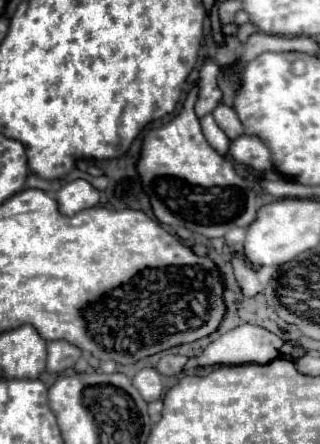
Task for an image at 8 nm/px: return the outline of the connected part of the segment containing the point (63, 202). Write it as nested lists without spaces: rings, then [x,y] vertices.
[[[73,180],[57,192],[59,212],[65,216],[73,216],[85,208],[93,208],[99,202],[99,192],[87,180]]]

